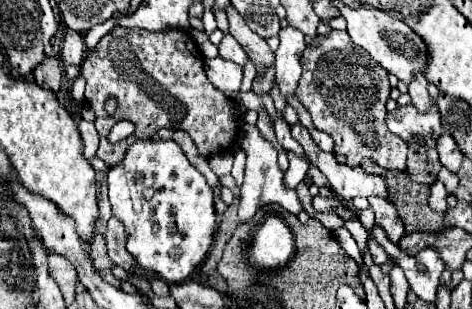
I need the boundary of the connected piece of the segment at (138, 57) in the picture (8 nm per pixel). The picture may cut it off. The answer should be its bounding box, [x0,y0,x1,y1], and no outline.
[81,27,239,165]

